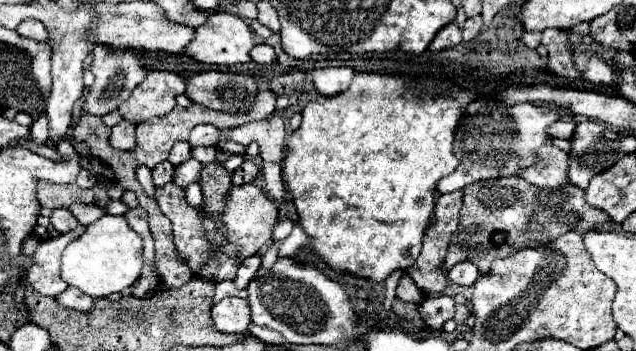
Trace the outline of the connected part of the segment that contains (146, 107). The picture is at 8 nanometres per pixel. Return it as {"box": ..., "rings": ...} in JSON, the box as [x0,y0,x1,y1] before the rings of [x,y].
{"box":[119,72,183,124],"rings":[[[149,72],[133,90],[133,96],[119,106],[119,114],[133,124],[141,124],[153,116],[165,116],[175,108],[175,98],[183,92],[183,76],[173,72]]]}

